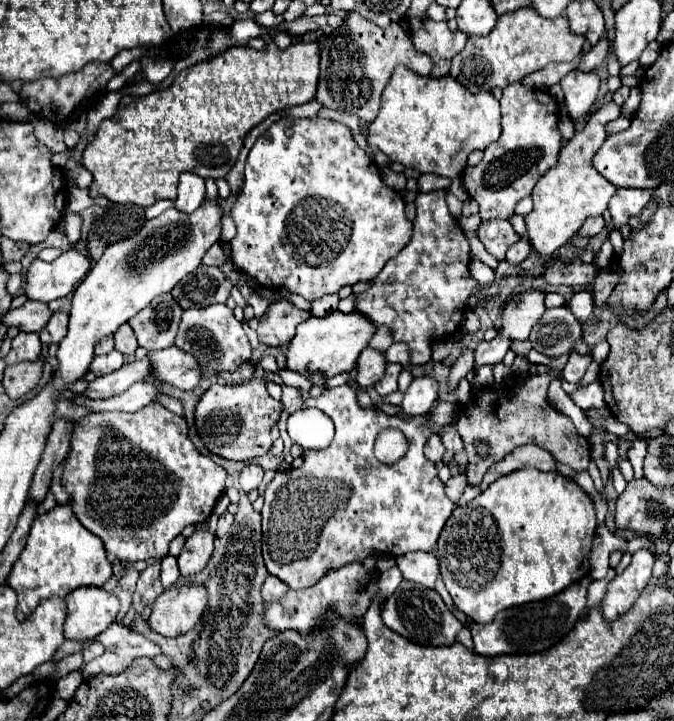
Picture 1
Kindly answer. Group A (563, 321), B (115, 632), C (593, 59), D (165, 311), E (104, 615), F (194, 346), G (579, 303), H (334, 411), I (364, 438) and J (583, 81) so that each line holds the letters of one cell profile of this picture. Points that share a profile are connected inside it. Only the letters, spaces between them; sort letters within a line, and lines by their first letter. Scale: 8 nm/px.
A
B
C
D
E
F
G
H I
J

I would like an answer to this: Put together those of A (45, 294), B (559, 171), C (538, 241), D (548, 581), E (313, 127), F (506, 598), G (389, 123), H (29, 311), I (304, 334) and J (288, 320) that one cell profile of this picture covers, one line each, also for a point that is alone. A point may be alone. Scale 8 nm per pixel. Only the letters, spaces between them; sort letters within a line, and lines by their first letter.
A
B C
D F
E
G
H
I
J

